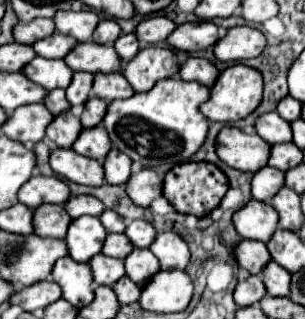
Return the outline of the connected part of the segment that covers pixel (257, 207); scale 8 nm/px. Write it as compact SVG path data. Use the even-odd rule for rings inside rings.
M250 200L234 214L234 226L244 240L268 242L278 228L278 212L266 202Z

